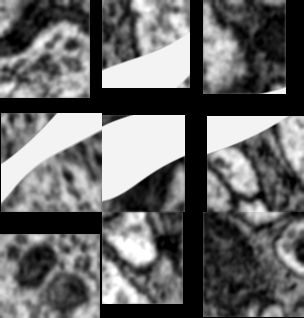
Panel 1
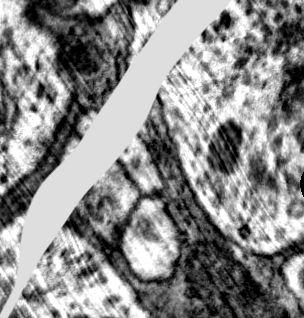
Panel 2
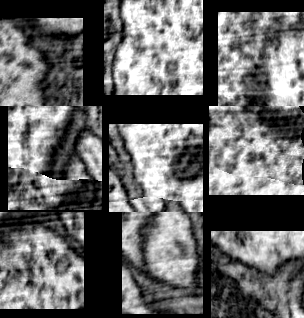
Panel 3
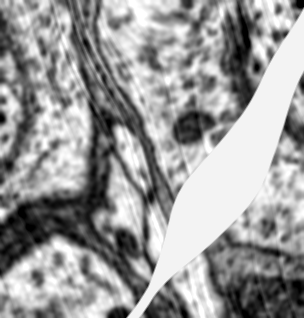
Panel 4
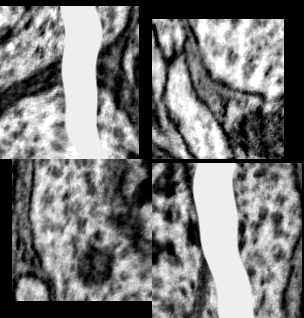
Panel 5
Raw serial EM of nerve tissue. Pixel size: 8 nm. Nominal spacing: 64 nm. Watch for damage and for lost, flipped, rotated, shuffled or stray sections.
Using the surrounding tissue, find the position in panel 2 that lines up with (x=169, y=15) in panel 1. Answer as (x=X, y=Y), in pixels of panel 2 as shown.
(x=197, y=68)

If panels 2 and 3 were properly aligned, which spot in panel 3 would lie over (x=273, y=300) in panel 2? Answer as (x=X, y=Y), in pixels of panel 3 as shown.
(x=262, y=309)

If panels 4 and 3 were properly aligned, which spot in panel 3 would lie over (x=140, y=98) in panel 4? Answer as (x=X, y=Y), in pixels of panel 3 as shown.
(x=132, y=146)

